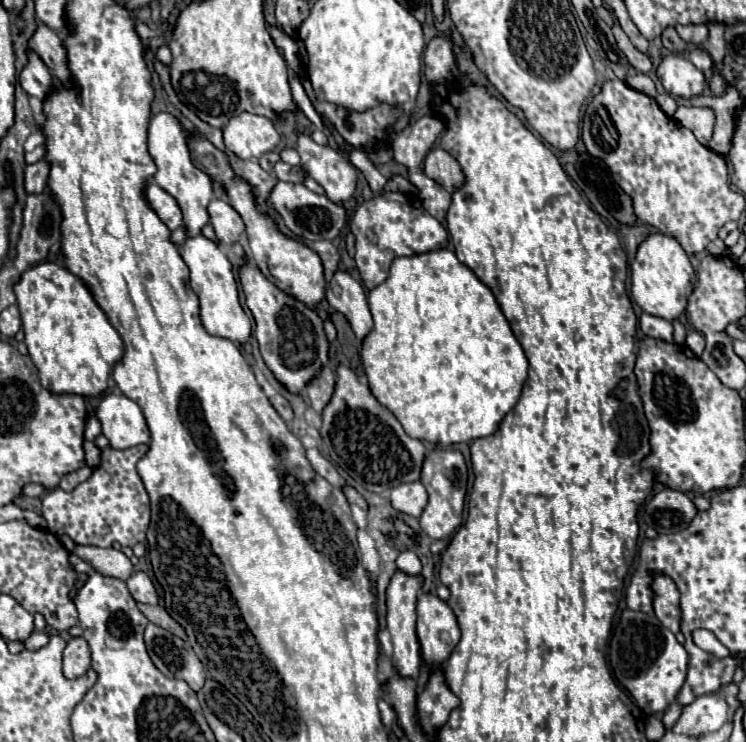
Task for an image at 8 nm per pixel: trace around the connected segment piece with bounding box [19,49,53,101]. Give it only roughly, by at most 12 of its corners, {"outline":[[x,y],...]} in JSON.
{"outline":[[27,49],[19,83],[43,101],[53,87],[47,65]]}

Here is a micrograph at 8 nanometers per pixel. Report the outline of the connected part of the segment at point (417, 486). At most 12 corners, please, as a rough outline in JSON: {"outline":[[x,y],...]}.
{"outline":[[421,481],[401,483],[391,491],[391,505],[419,517],[427,505]]}

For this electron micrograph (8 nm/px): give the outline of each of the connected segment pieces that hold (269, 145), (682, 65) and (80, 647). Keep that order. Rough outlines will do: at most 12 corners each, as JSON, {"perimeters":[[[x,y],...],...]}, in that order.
{"perimeters":[[[239,113],[223,141],[239,159],[259,159],[277,147],[271,119]],[[667,55],[657,67],[675,97],[695,97],[705,77],[683,55]],[[73,637],[63,651],[63,675],[81,677],[91,667],[83,637]]]}

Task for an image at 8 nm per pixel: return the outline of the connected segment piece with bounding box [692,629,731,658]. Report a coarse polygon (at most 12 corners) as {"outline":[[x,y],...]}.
{"outline":[[697,629],[694,643],[716,657],[730,651],[708,630]]}

